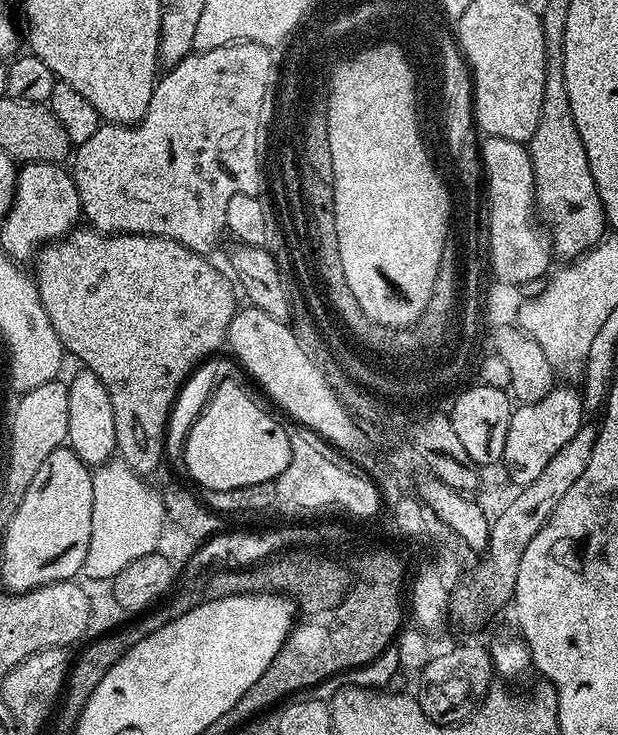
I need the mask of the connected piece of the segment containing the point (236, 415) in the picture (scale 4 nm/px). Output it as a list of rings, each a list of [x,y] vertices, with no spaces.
[[[228,380],[216,388],[204,413],[192,424],[184,444],[184,464],[200,483],[201,489],[234,491],[236,487],[252,486],[267,479],[274,481],[281,474],[279,467],[264,472],[264,428],[272,440],[280,440],[280,448],[290,446],[288,428],[280,425],[264,408],[252,401],[252,396],[234,381]]]

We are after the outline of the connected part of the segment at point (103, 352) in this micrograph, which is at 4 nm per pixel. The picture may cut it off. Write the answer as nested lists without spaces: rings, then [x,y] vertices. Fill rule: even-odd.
[[[80,226],[68,233],[62,240],[45,244],[35,257],[36,272],[34,279],[40,295],[42,306],[50,318],[50,326],[54,326],[54,334],[58,334],[60,345],[69,357],[77,356],[87,371],[98,374],[102,378],[102,386],[110,394],[110,406],[114,406],[114,430],[116,431],[116,452],[125,460],[139,476],[151,477],[151,472],[160,468],[164,460],[164,439],[168,436],[168,419],[172,416],[172,403],[180,392],[180,387],[188,380],[188,375],[199,366],[200,360],[207,358],[211,352],[216,352],[227,341],[228,327],[238,311],[236,292],[233,281],[223,276],[207,255],[190,250],[173,240],[161,236],[130,236],[127,234],[109,234],[97,232],[91,226]]]

